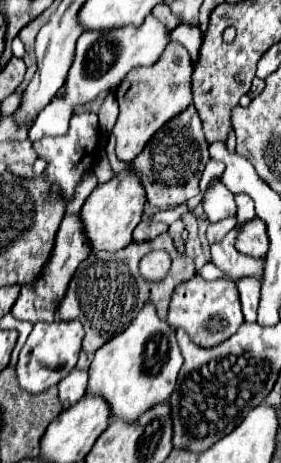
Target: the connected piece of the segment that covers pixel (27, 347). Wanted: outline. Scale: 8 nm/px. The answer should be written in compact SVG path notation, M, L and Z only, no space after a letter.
M79 321L35 323L17 361L17 375L21 387L29 393L41 393L51 385L57 385L75 367L81 351L81 341L83 341L83 325Z

